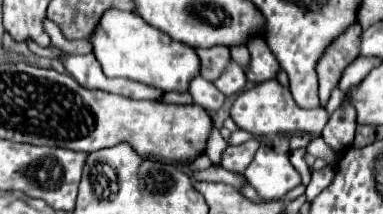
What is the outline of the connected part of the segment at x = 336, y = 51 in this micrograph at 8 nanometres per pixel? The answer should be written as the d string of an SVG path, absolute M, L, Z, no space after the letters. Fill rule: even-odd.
M350 25L328 49L324 49L324 57L316 63L316 73L318 73L318 97L320 97L320 107L326 107L330 91L338 85L340 73L348 63L352 63L358 57L358 47L360 47L360 25Z

